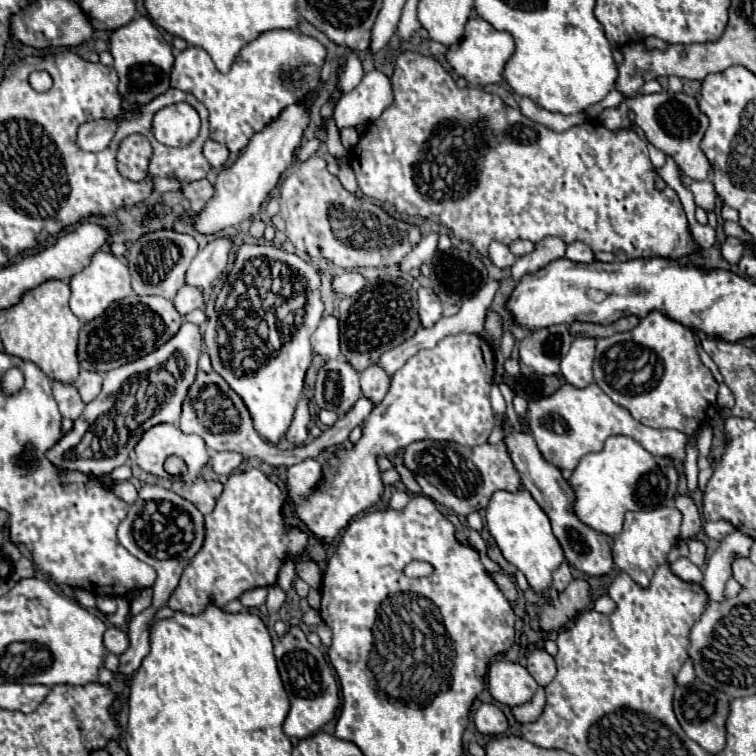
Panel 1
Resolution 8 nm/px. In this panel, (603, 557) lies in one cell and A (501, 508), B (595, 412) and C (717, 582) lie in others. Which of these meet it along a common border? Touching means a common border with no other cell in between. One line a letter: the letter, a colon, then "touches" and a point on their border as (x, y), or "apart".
A: touches (548, 520)
B: touches (541, 453)
C: apart

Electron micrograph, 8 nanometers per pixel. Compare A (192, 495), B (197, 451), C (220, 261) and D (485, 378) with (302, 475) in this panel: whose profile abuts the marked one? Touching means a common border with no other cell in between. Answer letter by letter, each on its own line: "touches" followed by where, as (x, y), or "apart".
A: apart
B: apart
C: apart
D: touches (316, 487)

